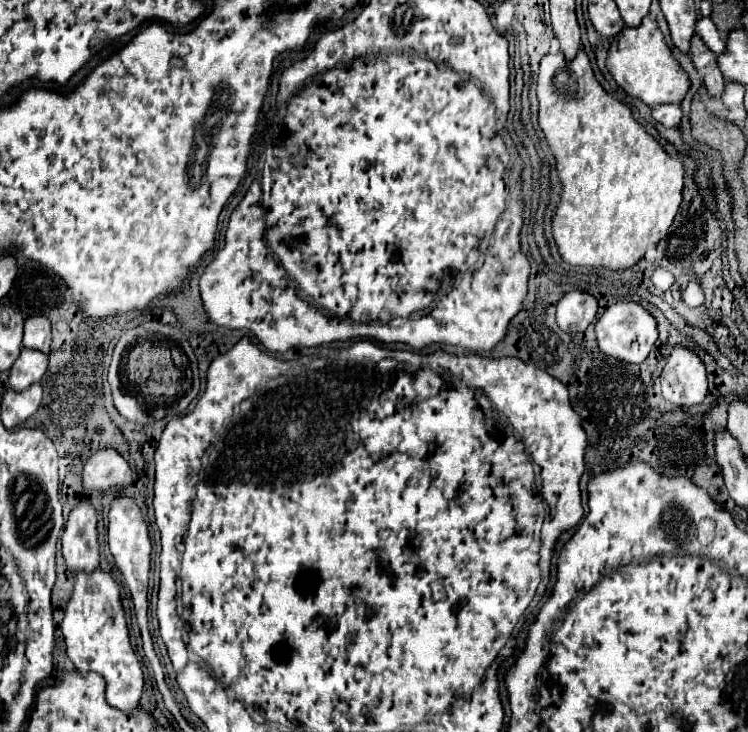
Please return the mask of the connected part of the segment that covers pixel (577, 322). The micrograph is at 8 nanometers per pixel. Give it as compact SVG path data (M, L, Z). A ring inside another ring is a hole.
M573 290L565 294L557 304L557 324L561 330L571 334L585 332L585 328L595 318L597 310L599 310L599 304L591 294Z

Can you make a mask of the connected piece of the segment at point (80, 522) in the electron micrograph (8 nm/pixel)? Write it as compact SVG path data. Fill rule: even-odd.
M81 500L69 512L63 530L63 556L69 572L91 572L99 566L99 538L97 538L97 516L91 502Z

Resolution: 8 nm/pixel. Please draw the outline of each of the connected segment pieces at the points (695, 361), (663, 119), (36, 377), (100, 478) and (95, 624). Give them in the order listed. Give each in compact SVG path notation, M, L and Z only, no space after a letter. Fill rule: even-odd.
M675 346L661 372L663 396L679 406L693 406L707 396L707 370L699 354L687 346Z
M667 104L667 106L655 106L653 108L653 118L657 122L661 122L663 126L671 128L671 126L679 126L681 118L683 118L683 112L681 112L681 106L679 104Z
M23 348L19 358L13 362L9 370L9 386L21 392L29 388L33 382L39 382L47 370L47 360L49 360L47 354Z
M115 448L95 450L83 466L83 486L89 492L111 490L115 494L125 492L131 484L131 468Z
M101 568L93 574L75 574L75 586L65 608L61 632L67 644L67 656L73 660L75 668L83 674L101 674L107 680L107 702L129 714L139 704L145 682L141 664L129 642L119 582Z

